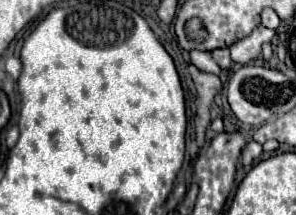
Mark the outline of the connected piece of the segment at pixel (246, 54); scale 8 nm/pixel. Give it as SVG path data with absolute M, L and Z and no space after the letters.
M259 25L251 35L247 35L245 39L231 45L231 59L239 65L245 65L245 63L257 59L261 55L261 43L271 41L271 37L275 37L275 31Z

